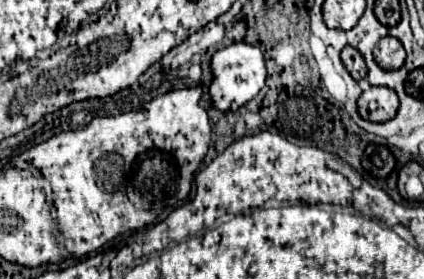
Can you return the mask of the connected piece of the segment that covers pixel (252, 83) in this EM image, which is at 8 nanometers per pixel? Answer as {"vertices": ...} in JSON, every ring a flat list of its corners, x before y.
{"vertices":[[234,43,230,47,224,47,212,55,210,61,212,81,208,87,208,95,212,105,218,111,236,111,242,105,246,105,250,99,258,95,258,91,264,87,266,79,266,67,264,67,264,55,258,47,248,43]]}

